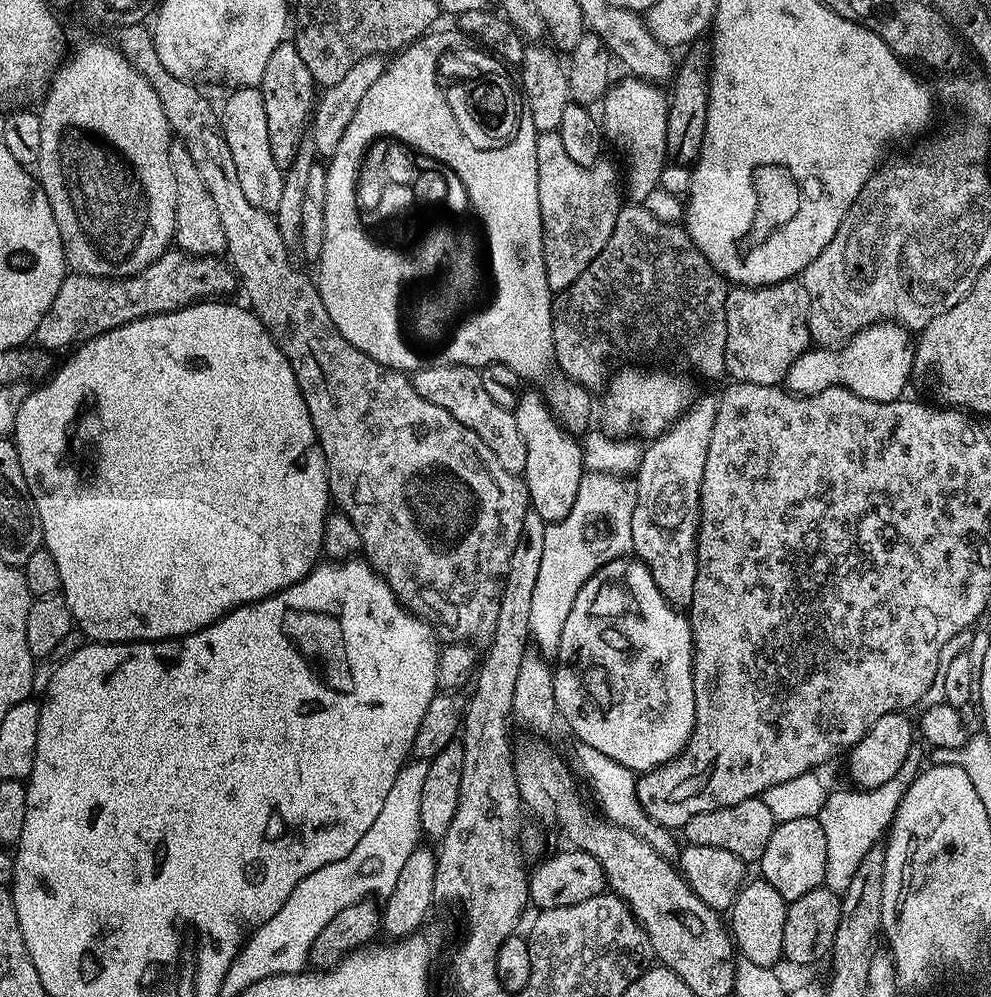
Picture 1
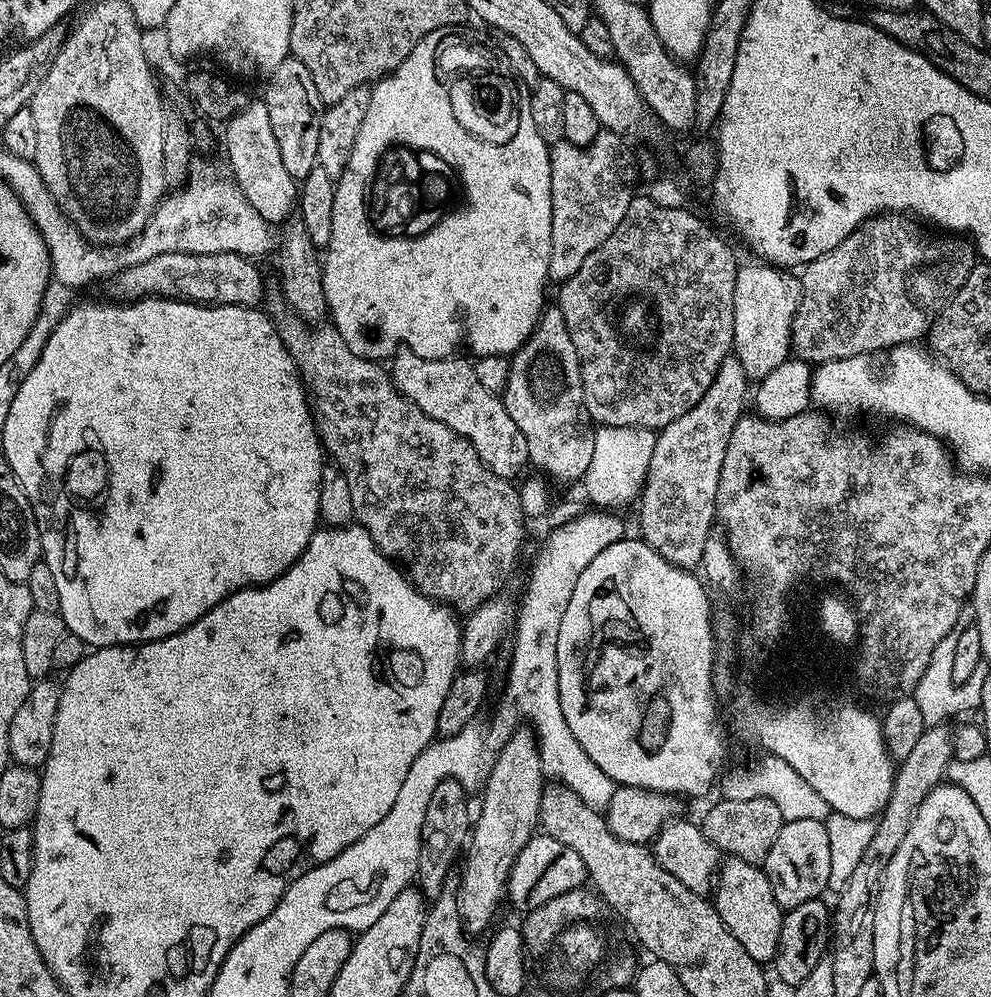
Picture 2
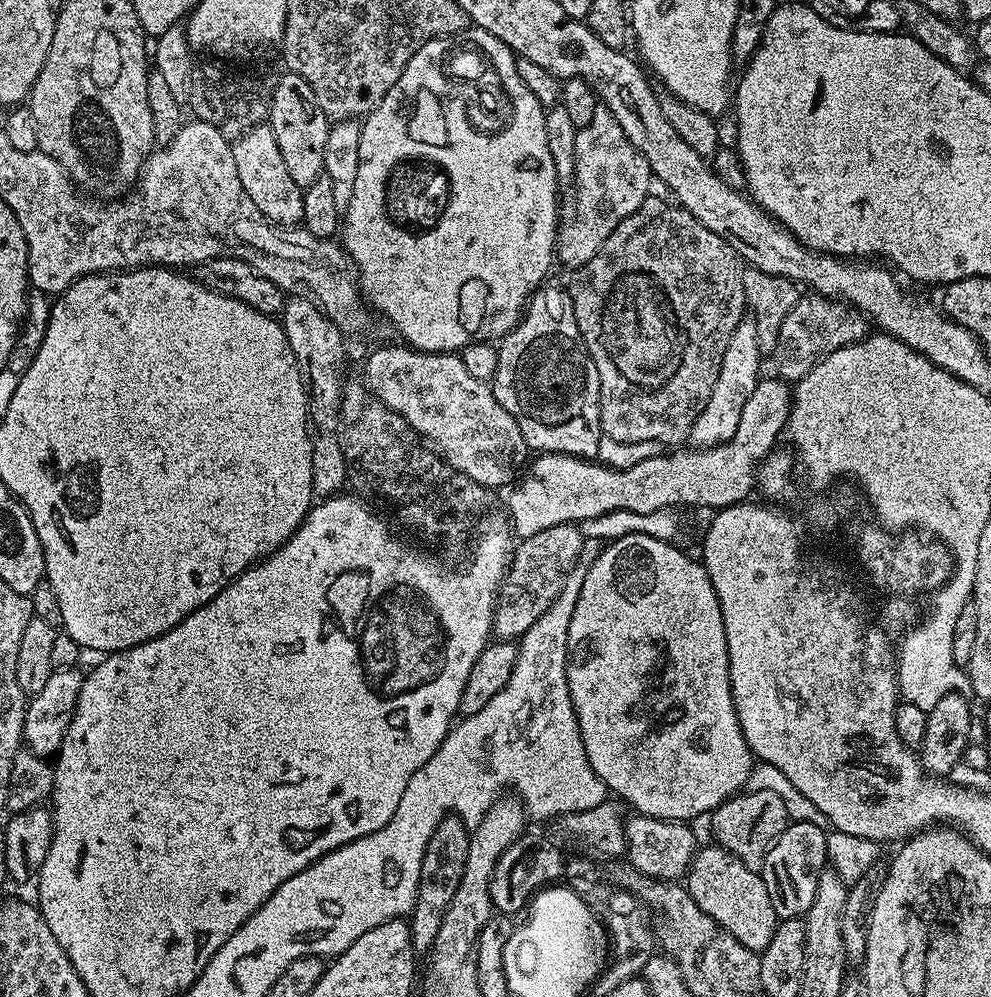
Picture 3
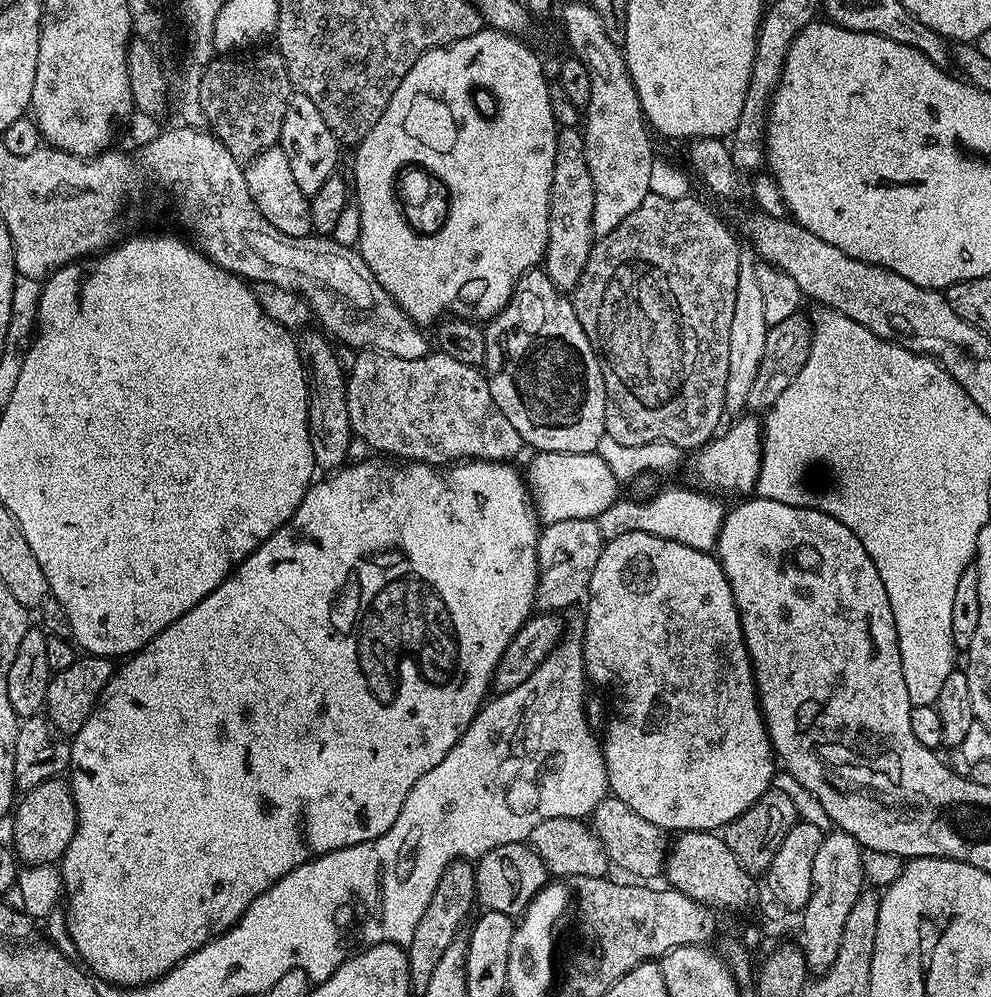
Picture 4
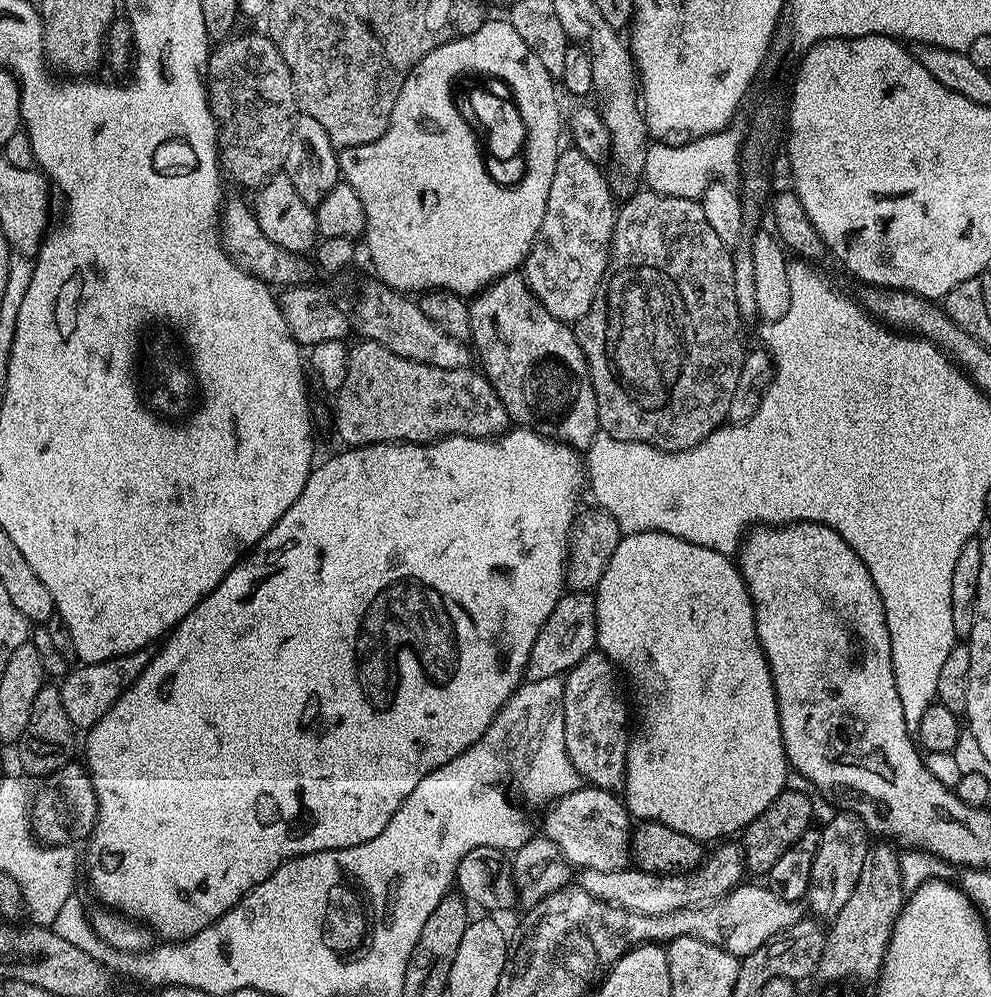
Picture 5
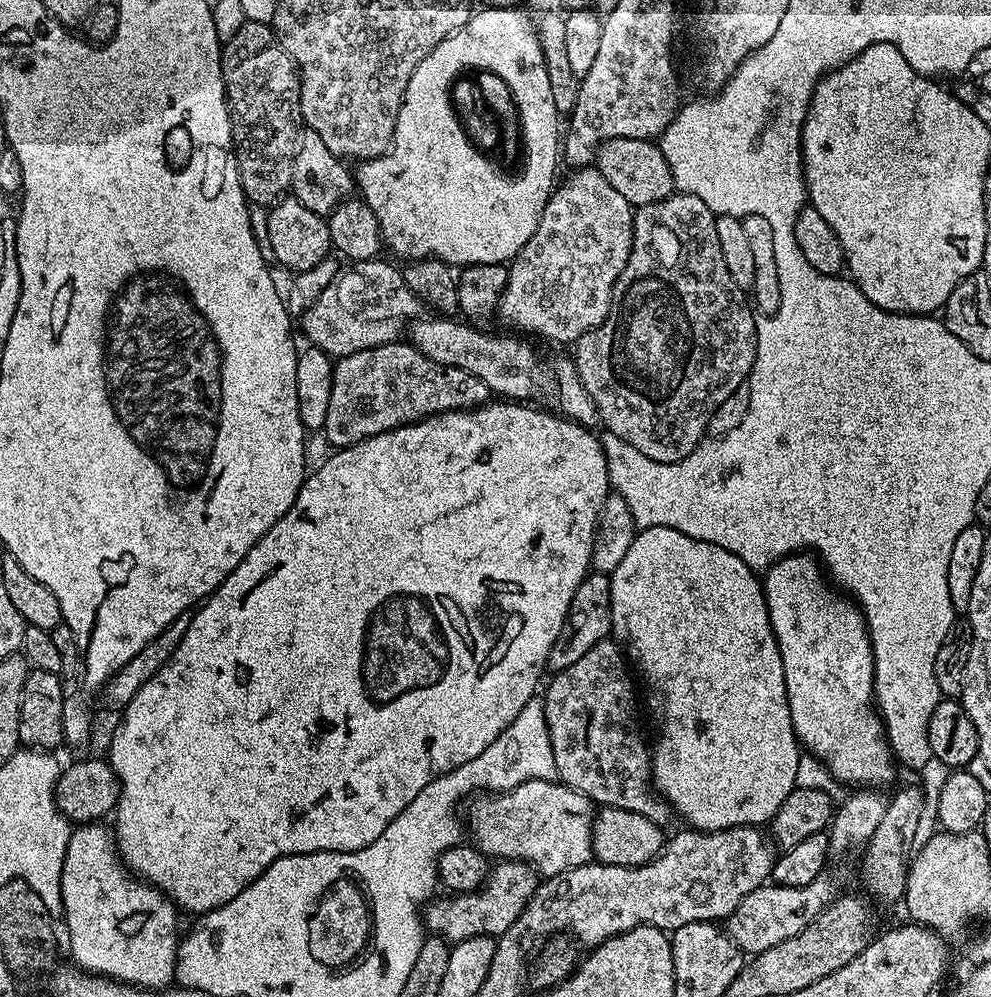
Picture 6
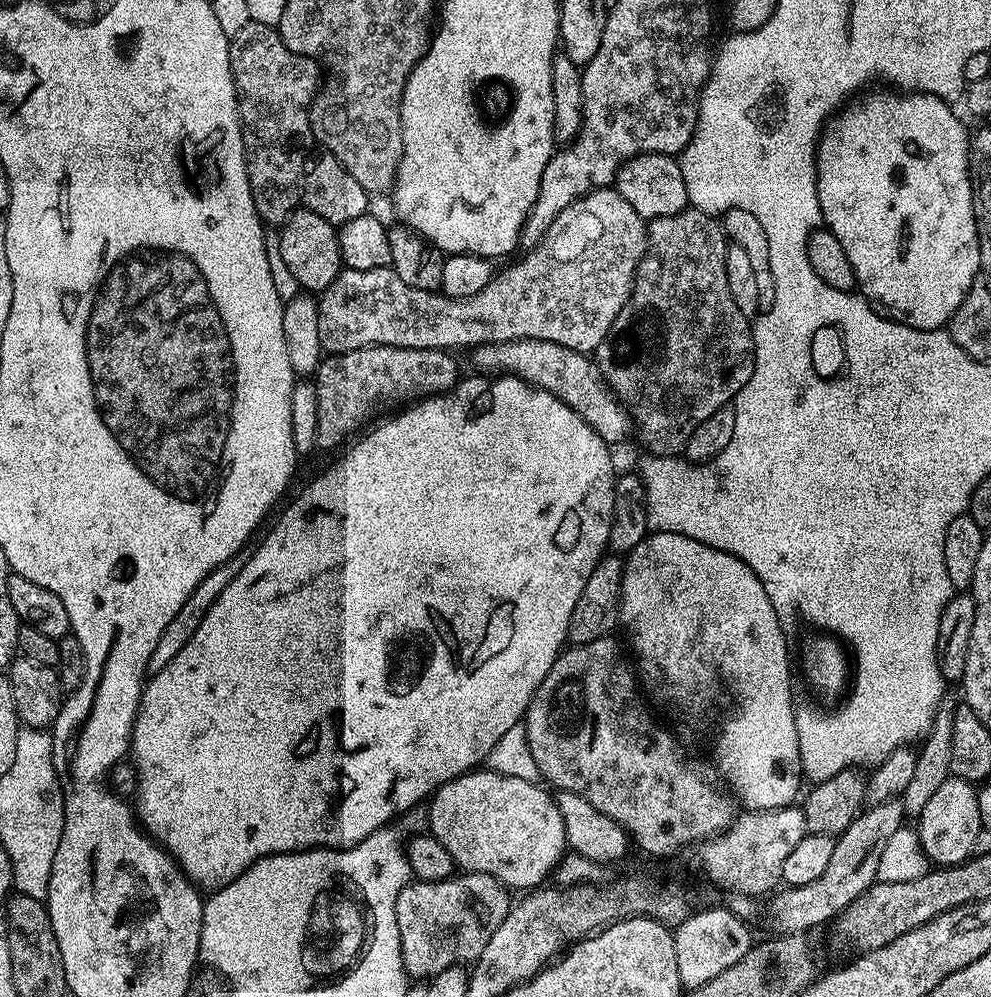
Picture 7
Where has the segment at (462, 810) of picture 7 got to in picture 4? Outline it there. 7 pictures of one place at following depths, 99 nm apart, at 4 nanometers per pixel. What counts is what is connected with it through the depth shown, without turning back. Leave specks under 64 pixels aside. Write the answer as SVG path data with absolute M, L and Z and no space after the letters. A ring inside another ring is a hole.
M607 795L604 801L598 807L593 809L590 817L591 827L594 829L596 836L602 842L602 846L606 850L609 861L613 865L616 864L624 872L629 872L629 877L644 878L640 876L660 876L663 873L666 863L666 853L670 847L669 837L666 835L665 829L654 826L654 822L646 822L646 818L642 818L642 814L634 814L634 810L630 810L630 806L626 806L626 802L622 802L614 795Z

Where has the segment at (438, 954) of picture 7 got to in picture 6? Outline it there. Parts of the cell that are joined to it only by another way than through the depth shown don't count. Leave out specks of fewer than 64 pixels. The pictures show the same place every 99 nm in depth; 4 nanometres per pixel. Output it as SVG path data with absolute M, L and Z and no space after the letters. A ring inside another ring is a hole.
M523 860L499 861L491 869L488 879L484 881L484 886L479 892L452 894L447 897L449 900L433 899L423 909L423 927L431 935L439 936L441 940L449 942L475 936L498 938L515 922L518 914L522 914L526 902L534 894L537 883L537 873Z

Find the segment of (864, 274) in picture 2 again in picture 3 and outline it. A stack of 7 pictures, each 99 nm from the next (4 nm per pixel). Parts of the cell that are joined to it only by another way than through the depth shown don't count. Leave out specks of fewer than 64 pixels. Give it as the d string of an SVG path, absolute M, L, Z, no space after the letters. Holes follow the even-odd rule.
M813 291L804 295L797 299L790 314L786 314L782 330L778 330L776 344L770 353L772 368L776 371L773 373L785 382L801 380L819 360L834 354L834 350L842 346L850 346L864 339L870 332L866 317L843 300L831 300L829 296L820 296Z

